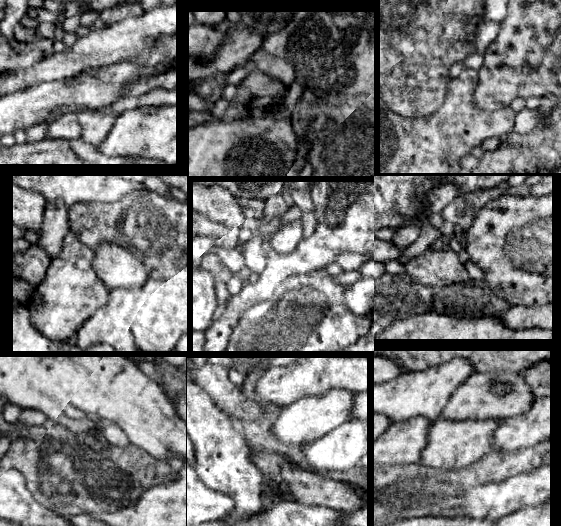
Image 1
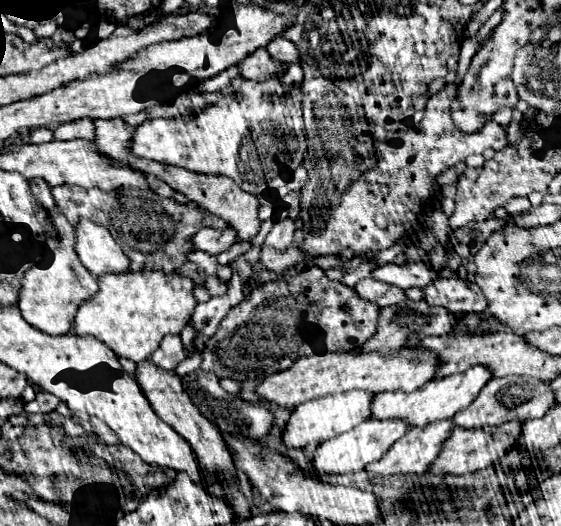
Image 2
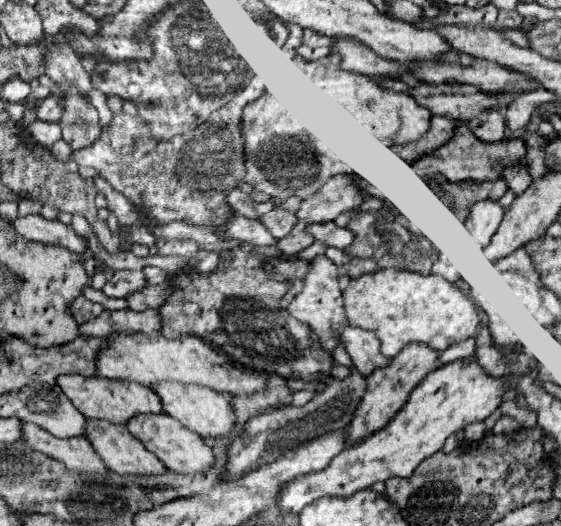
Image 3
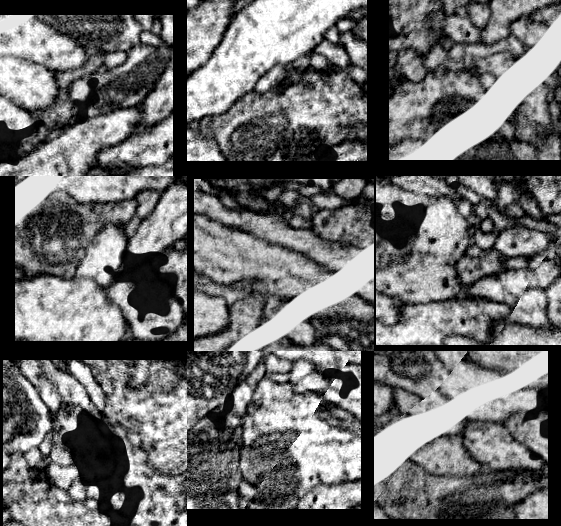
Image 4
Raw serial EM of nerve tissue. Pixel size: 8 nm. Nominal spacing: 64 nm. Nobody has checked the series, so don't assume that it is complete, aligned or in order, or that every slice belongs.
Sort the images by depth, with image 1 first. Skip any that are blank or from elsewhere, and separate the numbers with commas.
1, 2, 4, 3

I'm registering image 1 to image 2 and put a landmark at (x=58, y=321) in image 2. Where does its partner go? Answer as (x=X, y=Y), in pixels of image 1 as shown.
(x=61, y=330)

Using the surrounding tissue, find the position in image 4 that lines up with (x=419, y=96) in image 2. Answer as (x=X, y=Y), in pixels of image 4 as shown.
(x=145, y=443)

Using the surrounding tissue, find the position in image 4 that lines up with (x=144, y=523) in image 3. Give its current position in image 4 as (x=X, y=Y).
(x=510, y=512)

